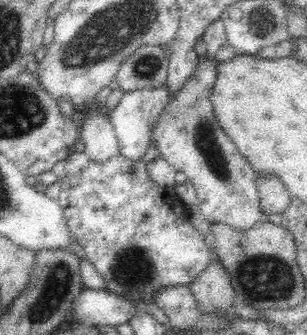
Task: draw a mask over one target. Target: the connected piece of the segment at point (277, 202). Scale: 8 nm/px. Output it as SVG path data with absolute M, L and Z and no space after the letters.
M256 175L256 186L265 214L283 213L287 209L291 195L279 177Z

